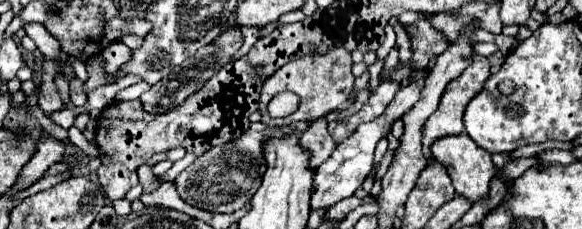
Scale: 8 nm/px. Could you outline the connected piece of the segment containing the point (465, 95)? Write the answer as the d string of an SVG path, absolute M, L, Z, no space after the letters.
M474 53L474 59L472 59L470 67L466 67L458 79L454 79L454 81L448 83L448 87L446 87L446 91L444 91L444 95L442 95L442 101L440 101L440 105L438 105L438 109L430 115L430 119L426 121L424 131L422 131L422 151L424 151L424 155L426 155L428 159L432 157L432 155L430 155L430 145L432 145L436 139L448 137L448 135L458 135L458 133L464 131L464 123L462 123L464 109L466 109L466 105L470 103L470 99L472 99L474 95L478 95L478 93L484 89L484 83L486 83L488 77L490 77L490 61L488 61L486 57Z

